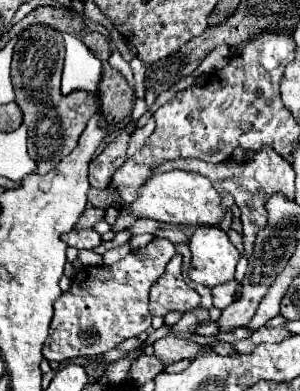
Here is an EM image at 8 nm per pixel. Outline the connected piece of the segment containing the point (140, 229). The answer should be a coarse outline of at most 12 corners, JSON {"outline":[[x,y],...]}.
{"outline":[[138,218],[126,230],[136,236],[156,232],[164,224],[152,218]]}

